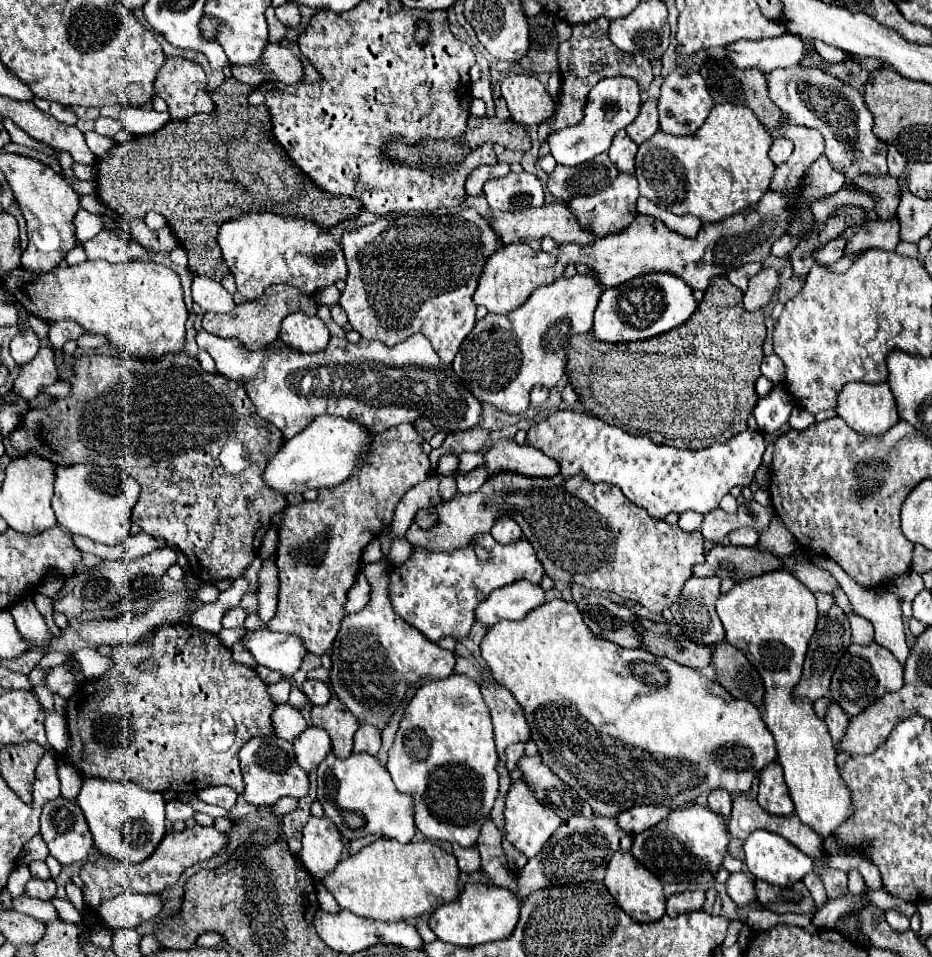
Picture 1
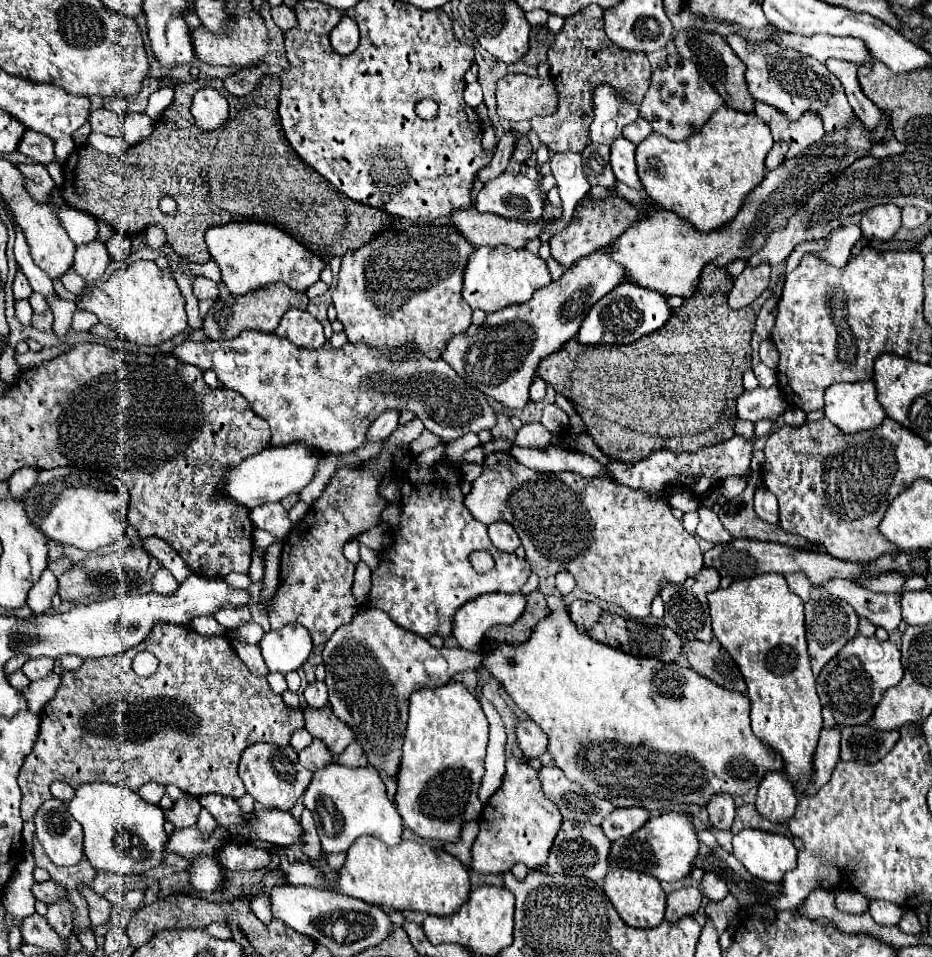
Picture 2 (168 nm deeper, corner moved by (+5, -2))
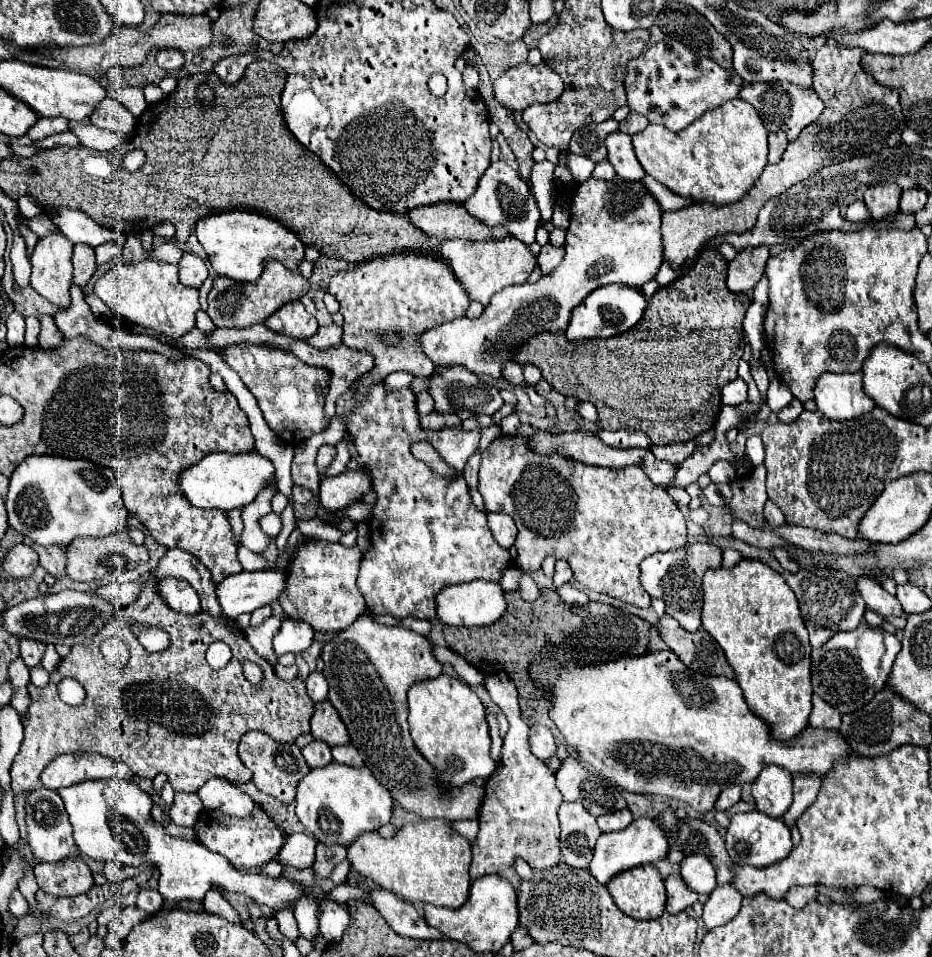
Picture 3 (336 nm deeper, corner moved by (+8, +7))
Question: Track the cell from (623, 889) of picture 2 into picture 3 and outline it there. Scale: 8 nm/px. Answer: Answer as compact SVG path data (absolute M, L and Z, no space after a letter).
M648 864L628 870L608 882L608 892L616 906L636 920L652 920L662 916L666 908L666 890L660 872Z

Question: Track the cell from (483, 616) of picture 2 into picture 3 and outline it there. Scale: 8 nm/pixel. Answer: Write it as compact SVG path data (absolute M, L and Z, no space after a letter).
M474 580L466 584L456 584L440 590L436 594L436 616L442 624L450 626L482 626L482 624L494 624L498 618L502 618L506 610L506 600L504 592L498 582L484 582L484 580Z

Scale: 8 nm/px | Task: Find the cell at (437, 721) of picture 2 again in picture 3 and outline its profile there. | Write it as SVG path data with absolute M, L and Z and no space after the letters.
M440 674L438 678L432 678L432 680L416 682L408 690L408 708L410 708L408 724L410 724L412 740L414 740L416 748L420 750L420 754L430 764L436 766L442 786L464 786L466 782L470 782L474 778L488 778L492 774L492 770L496 770L496 762L490 756L492 740L490 740L490 728L486 722L484 706L470 686L466 686L458 678L452 678L446 674Z

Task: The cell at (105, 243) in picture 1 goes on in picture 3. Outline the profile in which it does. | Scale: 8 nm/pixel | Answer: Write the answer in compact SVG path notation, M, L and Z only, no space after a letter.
M74 244L74 254L72 254L72 262L74 262L74 284L84 288L86 282L92 278L92 274L96 272L96 258L94 258L94 248L88 244Z

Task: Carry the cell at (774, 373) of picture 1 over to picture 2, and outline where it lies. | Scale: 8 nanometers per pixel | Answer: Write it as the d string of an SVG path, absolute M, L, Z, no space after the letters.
M759 363L757 367L753 367L753 373L755 373L755 377L759 379L759 385L761 387L771 387L771 385L777 385L777 375L775 375L775 371L773 369L769 369L765 363Z

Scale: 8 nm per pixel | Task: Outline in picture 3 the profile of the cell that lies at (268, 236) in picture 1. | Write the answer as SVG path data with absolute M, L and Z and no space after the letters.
M230 210L224 214L212 214L208 218L200 218L194 230L218 276L232 280L258 280L268 260L280 260L286 268L298 270L298 262L304 258L304 244L296 238L296 234L292 234L280 222L254 212Z

